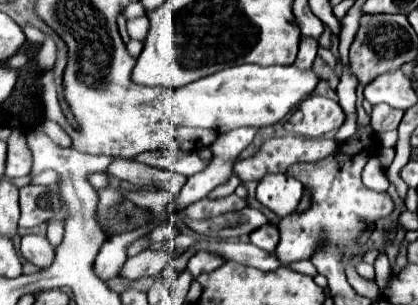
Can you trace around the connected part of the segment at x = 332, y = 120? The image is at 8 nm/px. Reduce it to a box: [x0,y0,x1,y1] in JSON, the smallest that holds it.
[285,97,345,137]

